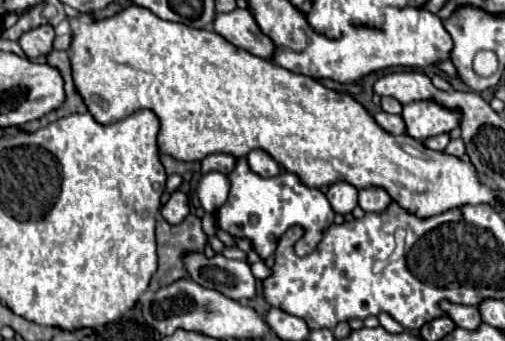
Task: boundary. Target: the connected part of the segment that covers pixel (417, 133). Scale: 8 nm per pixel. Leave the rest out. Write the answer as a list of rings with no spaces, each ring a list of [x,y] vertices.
[[[419,100],[405,104],[401,116],[407,124],[407,134],[417,140],[451,132],[461,122],[461,110],[445,108],[433,100]]]

